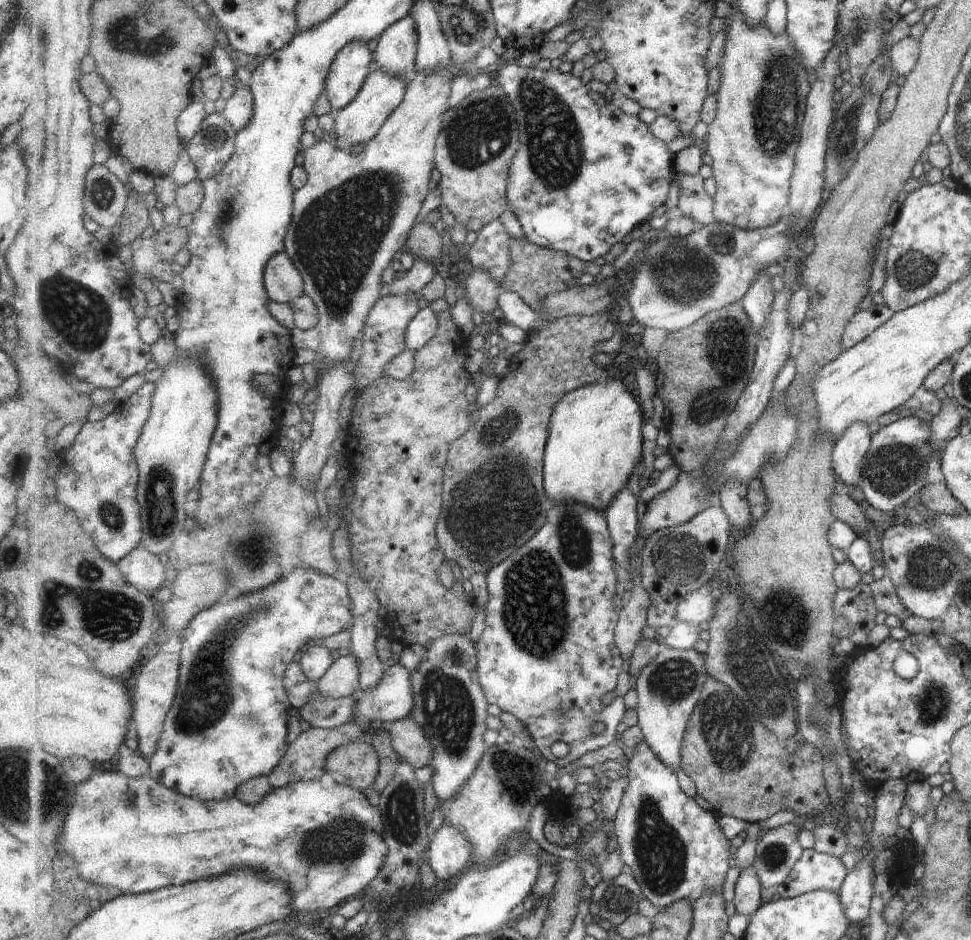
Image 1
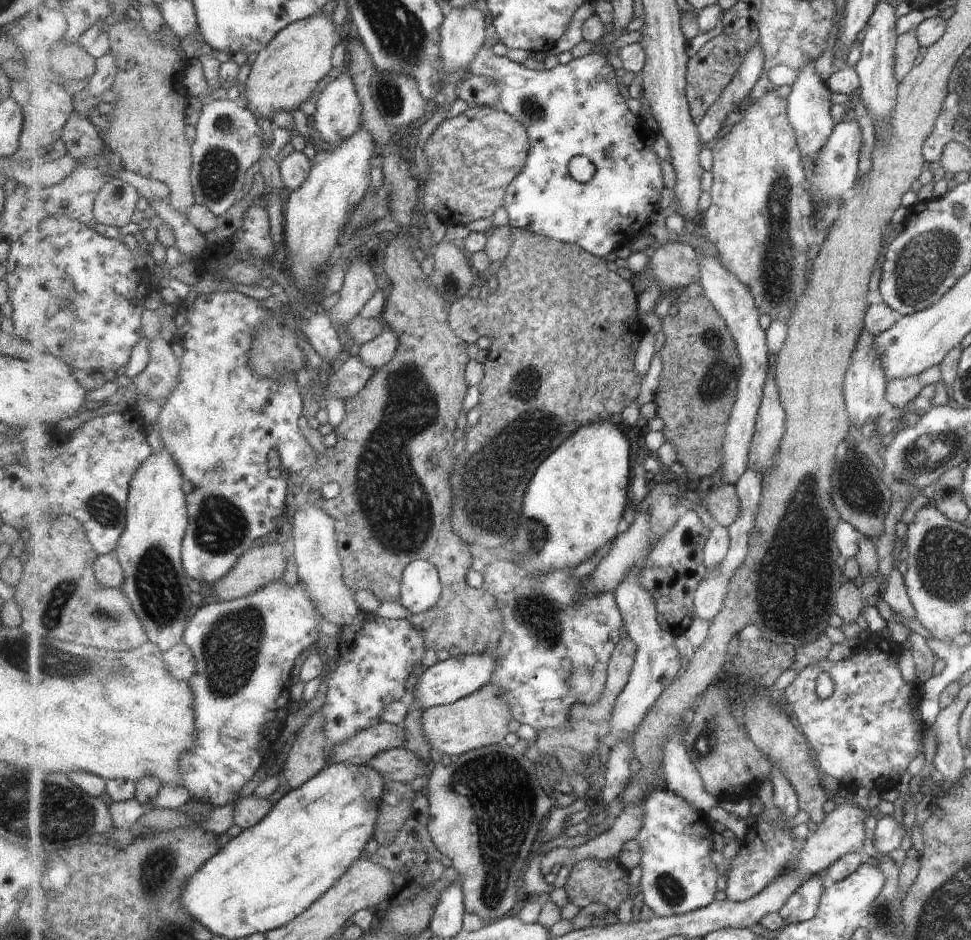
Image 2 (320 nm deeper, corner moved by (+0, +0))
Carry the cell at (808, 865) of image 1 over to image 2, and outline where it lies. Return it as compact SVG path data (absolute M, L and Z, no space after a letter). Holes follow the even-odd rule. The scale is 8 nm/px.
M817 875L803 883L787 900L778 913L785 924L797 924L810 921L818 911L823 888Z

